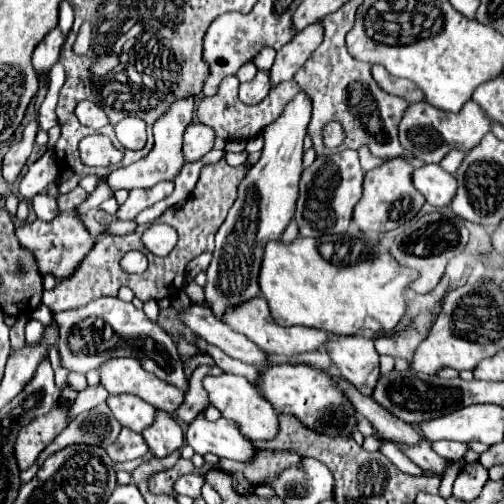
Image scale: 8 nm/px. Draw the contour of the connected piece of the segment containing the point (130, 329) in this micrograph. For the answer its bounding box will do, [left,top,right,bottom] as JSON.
[56,297,188,391]

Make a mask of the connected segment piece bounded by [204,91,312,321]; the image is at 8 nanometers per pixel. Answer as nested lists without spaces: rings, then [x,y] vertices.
[[[300,91],[286,105],[282,117],[278,117],[264,129],[262,157],[240,183],[238,199],[216,233],[216,249],[212,253],[212,263],[206,269],[208,281],[204,285],[204,297],[208,307],[220,321],[228,307],[242,305],[244,301],[250,301],[250,297],[256,297],[260,293],[258,273],[264,247],[268,241],[280,239],[280,235],[284,233],[294,215],[298,181],[304,169],[302,141],[306,135],[306,127],[310,123],[310,113],[312,113],[312,99],[304,91]]]

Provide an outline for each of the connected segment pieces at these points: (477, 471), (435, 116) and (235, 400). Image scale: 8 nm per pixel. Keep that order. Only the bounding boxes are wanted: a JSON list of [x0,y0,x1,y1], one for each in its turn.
[[454,461,488,501],[400,101,490,163],[204,373,278,441]]

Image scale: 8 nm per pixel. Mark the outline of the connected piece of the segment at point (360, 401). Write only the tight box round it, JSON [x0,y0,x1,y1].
[340,381,422,445]

